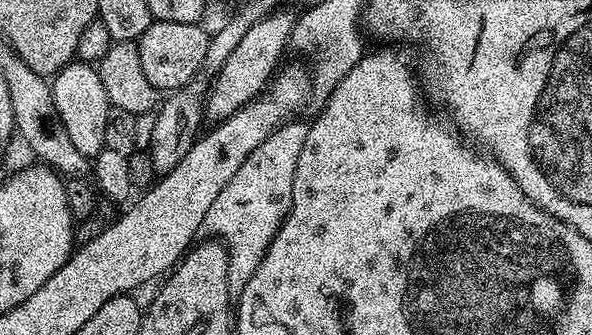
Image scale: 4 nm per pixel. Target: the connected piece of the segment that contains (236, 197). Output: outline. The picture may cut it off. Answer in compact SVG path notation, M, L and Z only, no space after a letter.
M293 119L284 122L283 126L272 132L256 151L253 151L249 158L241 163L241 168L229 179L224 190L213 199L212 206L209 207L208 214L203 220L202 232L213 239L223 242L227 248L227 258L229 259L229 289L232 296L237 297L244 287L253 277L254 271L260 266L261 259L264 258L265 251L276 237L285 218L291 211L293 176L297 167L298 156L301 155L302 148L305 147L306 136L308 134L309 123Z

